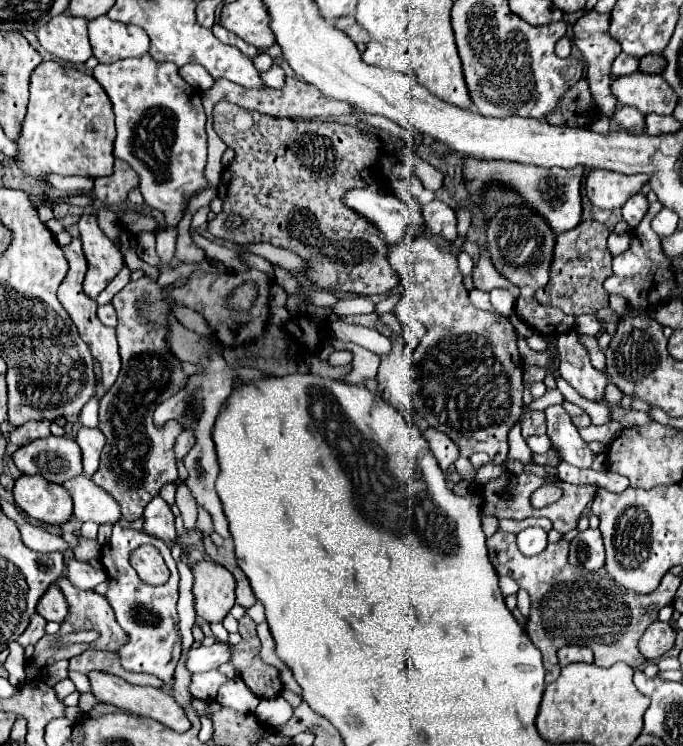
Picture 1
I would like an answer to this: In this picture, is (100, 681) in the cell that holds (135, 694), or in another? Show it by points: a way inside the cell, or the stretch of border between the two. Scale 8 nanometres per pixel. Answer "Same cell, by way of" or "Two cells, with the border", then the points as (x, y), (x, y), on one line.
Same cell, by way of (118, 691)

